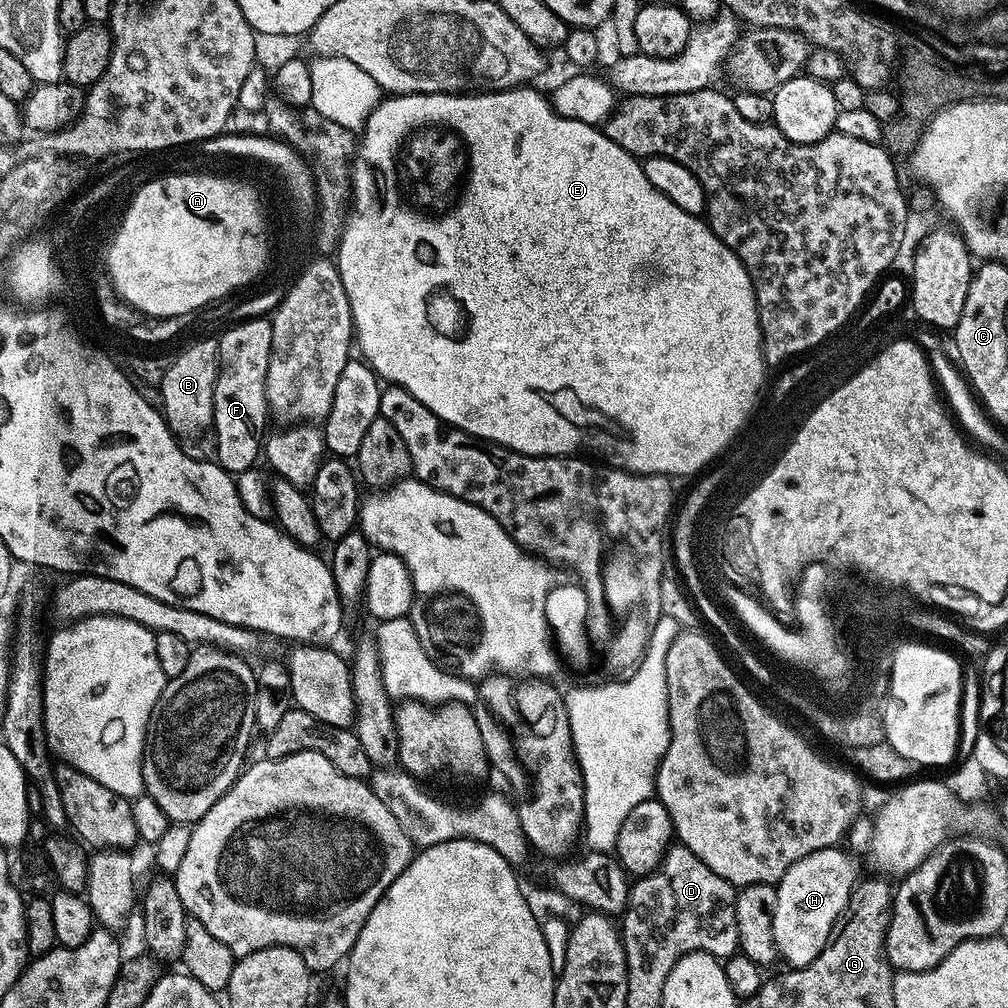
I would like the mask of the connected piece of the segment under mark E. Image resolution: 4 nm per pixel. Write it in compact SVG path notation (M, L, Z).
M532 86L499 90L415 92L409 96L392 94L381 99L364 123L354 159L350 164L350 208L351 204L352 213L347 213L344 226L340 230L340 243L334 253L334 263L340 271L342 286L350 302L355 347L358 352L360 348L359 355L371 366L381 381L406 389L411 396L418 398L418 402L422 402L422 406L426 406L434 416L443 420L449 429L475 436L478 440L487 440L489 444L500 444L503 448L527 456L587 454L589 457L599 458L605 465L622 468L626 472L638 472L642 476L687 477L690 469L696 468L697 462L702 462L711 450L734 432L737 422L744 418L744 412L751 409L754 392L765 387L764 347L760 337L760 315L756 309L756 295L752 289L752 273L747 272L737 256L713 234L712 229L701 217L686 214L686 210L678 210L678 206L674 206L674 202L670 202L666 194L662 194L650 184L650 178L646 178L644 173L644 165L637 157L615 144L597 125L558 115L551 99Z

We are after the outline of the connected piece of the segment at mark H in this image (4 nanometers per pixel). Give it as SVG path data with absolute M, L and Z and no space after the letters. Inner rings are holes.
M843 847L823 848L790 866L779 884L775 885L778 894L778 906L774 906L774 940L776 948L785 965L792 968L805 968L812 964L818 954L832 939L842 917L848 912L848 901L852 899L852 890L858 883L856 864L843 852Z

